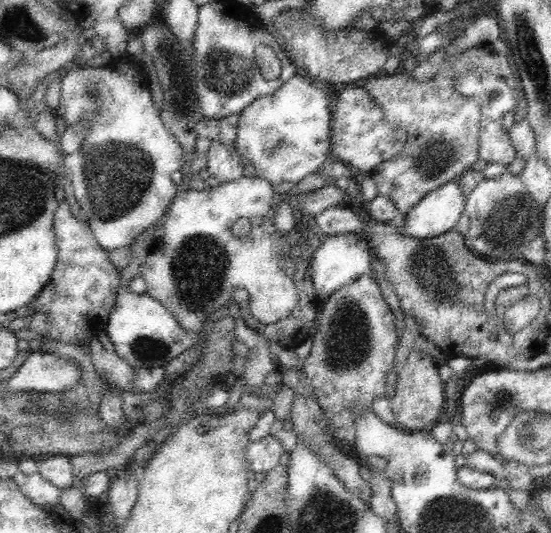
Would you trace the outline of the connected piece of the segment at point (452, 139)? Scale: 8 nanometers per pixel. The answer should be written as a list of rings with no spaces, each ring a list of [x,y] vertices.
[[[411,72],[382,73],[376,77],[367,77],[363,88],[381,105],[384,117],[393,126],[407,131],[403,148],[391,160],[377,164],[369,173],[377,185],[378,194],[388,196],[404,215],[426,194],[446,182],[458,180],[459,174],[466,174],[478,161],[481,101],[459,95],[453,79],[442,74],[434,74],[429,80],[417,80]]]

